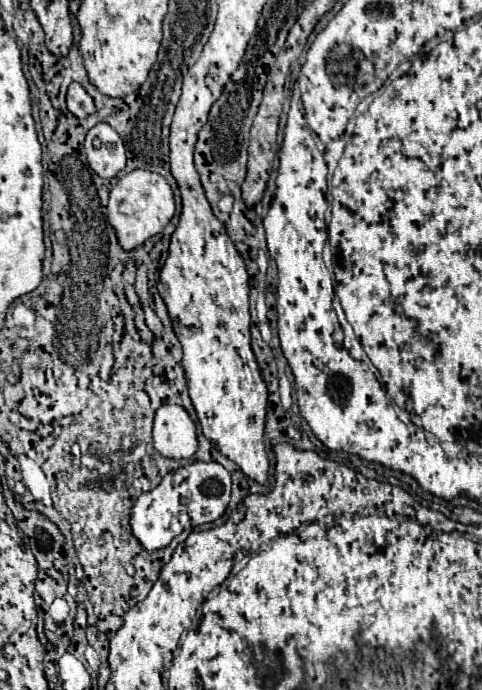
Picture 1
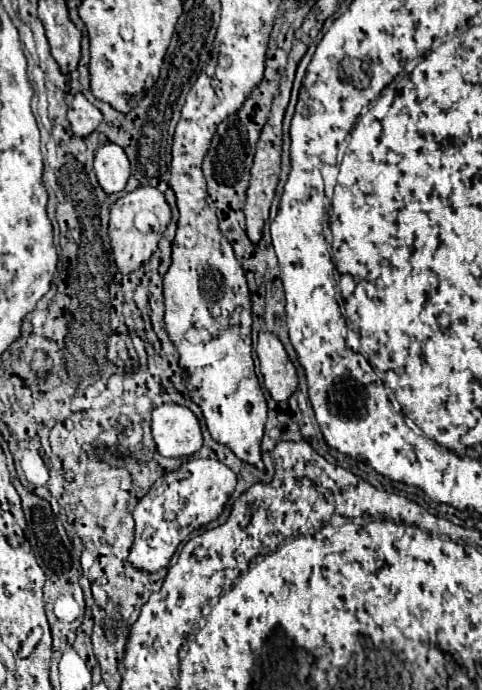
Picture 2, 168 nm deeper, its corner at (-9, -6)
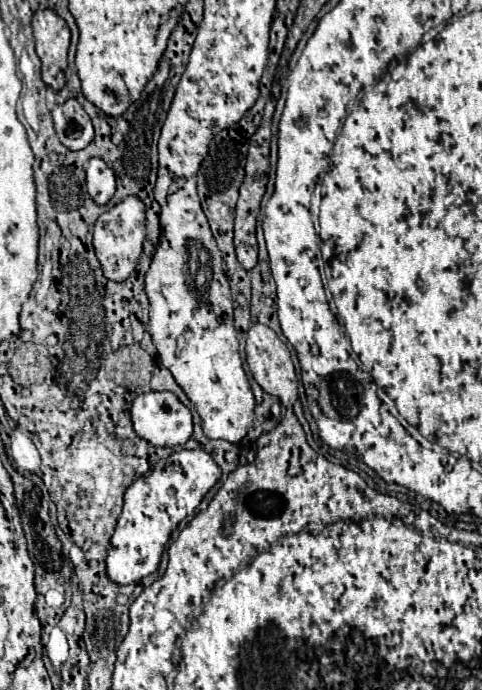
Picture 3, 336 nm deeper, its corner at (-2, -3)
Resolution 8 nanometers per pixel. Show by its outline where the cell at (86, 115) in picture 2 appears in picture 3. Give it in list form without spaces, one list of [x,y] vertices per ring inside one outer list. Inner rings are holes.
[[[67,99],[53,109],[55,131],[61,143],[69,149],[83,149],[93,139],[93,125],[77,99]]]

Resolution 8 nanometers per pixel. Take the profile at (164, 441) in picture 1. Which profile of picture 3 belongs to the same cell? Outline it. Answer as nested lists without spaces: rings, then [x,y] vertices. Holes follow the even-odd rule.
[[[151,391],[135,397],[131,407],[131,419],[135,433],[149,441],[153,447],[179,447],[185,445],[193,435],[191,411],[169,391]]]

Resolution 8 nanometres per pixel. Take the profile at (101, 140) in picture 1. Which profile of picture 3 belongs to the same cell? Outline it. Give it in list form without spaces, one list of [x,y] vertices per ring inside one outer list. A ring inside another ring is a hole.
[[[99,157],[87,163],[87,191],[97,205],[105,205],[115,193],[115,171]]]

